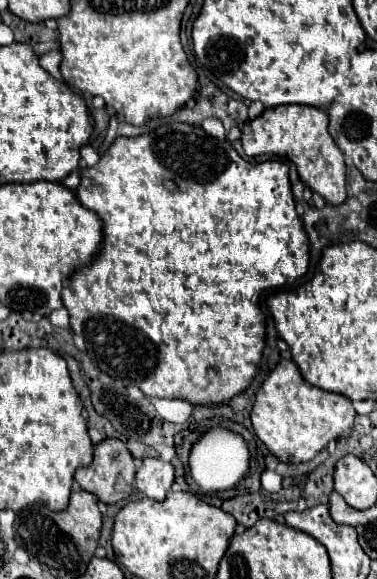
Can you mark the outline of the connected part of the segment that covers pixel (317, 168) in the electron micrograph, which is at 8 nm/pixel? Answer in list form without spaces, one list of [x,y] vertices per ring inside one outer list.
[[[280,105],[266,109],[260,117],[244,125],[242,147],[248,157],[276,155],[292,161],[298,167],[300,179],[330,205],[340,205],[348,199],[344,153],[336,147],[328,133],[328,113],[324,109],[308,105]]]

